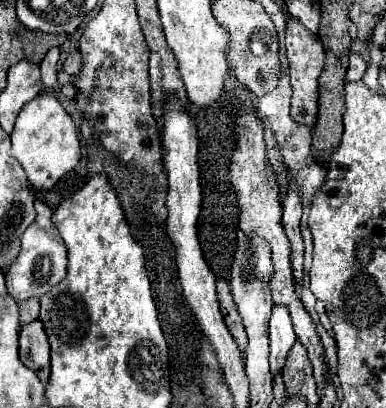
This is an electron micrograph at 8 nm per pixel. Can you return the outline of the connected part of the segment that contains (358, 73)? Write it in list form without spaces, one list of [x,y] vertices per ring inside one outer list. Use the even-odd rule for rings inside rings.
[[[350,54],[350,66],[348,66],[348,72],[346,72],[346,80],[350,80],[350,82],[362,80],[366,66],[368,64],[366,64],[366,60],[362,60],[360,54]]]

